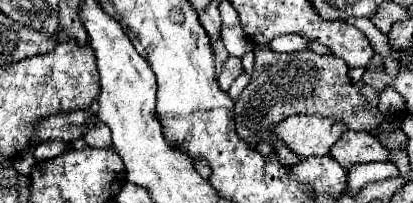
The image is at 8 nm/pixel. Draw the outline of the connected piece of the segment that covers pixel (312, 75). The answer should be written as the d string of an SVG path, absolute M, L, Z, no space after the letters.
M255 46L253 52L255 70L251 74L251 82L235 100L237 134L251 148L255 148L260 140L274 143L272 146L277 151L279 162L285 168L295 168L303 158L292 153L281 140L271 137L271 128L291 114L333 116L357 132L375 132L381 124L383 114L367 102L357 86L353 86L347 76L349 68L345 60L337 56L319 56L315 52L279 54L269 46Z

